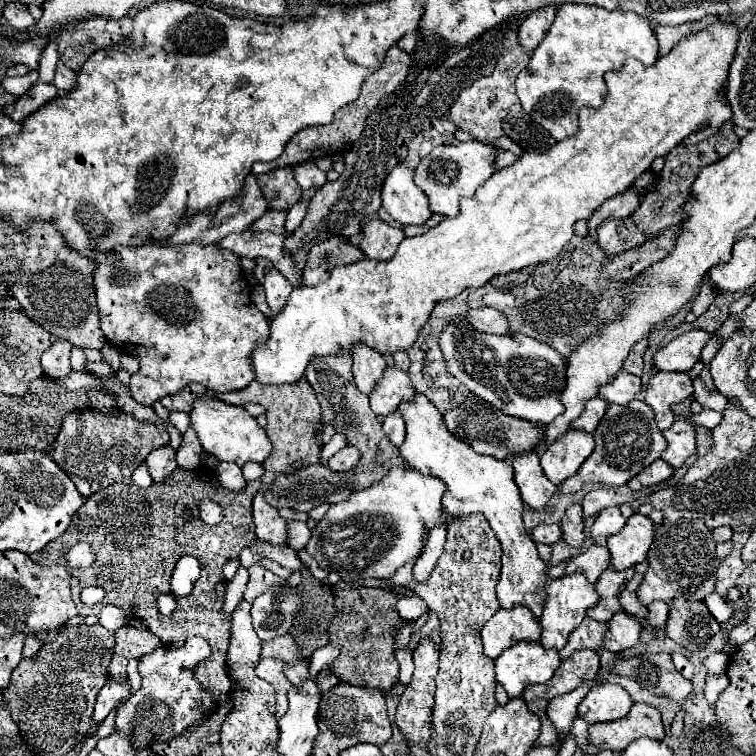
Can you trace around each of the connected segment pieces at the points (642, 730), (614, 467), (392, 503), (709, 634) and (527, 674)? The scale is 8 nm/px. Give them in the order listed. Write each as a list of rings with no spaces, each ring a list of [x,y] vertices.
[[[633,704],[629,714],[617,722],[601,722],[589,726],[589,744],[597,750],[623,752],[637,738],[657,738],[665,736],[661,724],[661,714],[649,704]]]
[[[633,400],[627,406],[609,404],[593,438],[595,438],[593,454],[583,462],[581,470],[573,478],[567,478],[565,482],[561,482],[561,486],[559,486],[561,494],[579,492],[587,480],[601,482],[607,486],[623,486],[643,468],[653,464],[667,446],[665,438],[661,436],[661,430],[655,424],[653,410],[649,410],[649,406],[639,400]]]
[[[391,468],[389,474],[359,492],[353,492],[347,502],[333,504],[323,520],[317,522],[305,550],[319,562],[321,568],[339,572],[343,582],[365,578],[389,578],[409,558],[421,552],[423,530],[447,526],[455,522],[441,512],[441,496],[445,484],[433,476],[421,476],[417,470]]]
[[[683,592],[671,602],[669,620],[665,624],[665,634],[683,646],[685,650],[701,650],[709,646],[711,638],[721,630],[719,622],[709,614],[703,602],[687,600],[691,592]]]
[[[519,642],[503,650],[495,660],[497,682],[505,688],[509,698],[523,694],[529,684],[547,682],[561,664],[557,650],[545,650],[537,642]]]

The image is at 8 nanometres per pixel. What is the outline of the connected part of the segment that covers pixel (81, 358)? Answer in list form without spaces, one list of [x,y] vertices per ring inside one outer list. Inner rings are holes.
[[[72,348],[70,362],[73,371],[82,372],[85,371],[85,364],[87,364],[88,360],[82,349]]]

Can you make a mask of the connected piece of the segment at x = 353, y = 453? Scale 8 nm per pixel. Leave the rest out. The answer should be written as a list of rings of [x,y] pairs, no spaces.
[[[345,446],[343,450],[339,450],[329,462],[327,466],[333,470],[333,472],[347,472],[351,468],[355,468],[359,462],[359,450],[353,448],[353,446]]]

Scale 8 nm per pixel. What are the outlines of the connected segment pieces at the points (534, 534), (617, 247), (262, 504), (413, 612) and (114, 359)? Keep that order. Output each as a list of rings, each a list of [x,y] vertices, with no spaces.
[[[541,524],[531,530],[531,538],[537,544],[555,544],[561,538],[561,528],[557,524]]]
[[[631,218],[601,222],[597,226],[597,238],[599,238],[599,246],[607,254],[621,254],[621,252],[645,242],[643,232],[635,226],[635,222]]]
[[[261,492],[253,498],[253,520],[257,526],[257,538],[263,538],[271,544],[287,542],[287,522],[279,516],[279,510],[269,506]]]
[[[401,594],[395,604],[395,610],[405,620],[417,620],[421,614],[427,612],[427,604],[417,594]]]
[[[105,344],[99,352],[103,354],[103,360],[105,360],[115,372],[121,368],[121,360],[119,360],[119,358],[121,358],[121,352],[119,352],[113,344]]]

